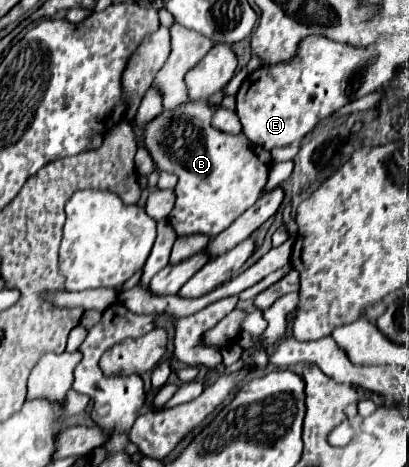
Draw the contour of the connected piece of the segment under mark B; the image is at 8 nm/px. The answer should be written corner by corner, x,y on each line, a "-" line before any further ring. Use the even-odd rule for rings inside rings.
190,100
176,110
164,110
140,126
142,146
152,156
156,168
178,176
176,204
168,222
178,236
184,237
177,237
173,245
172,265
204,250
210,238
220,234
230,222
246,212
262,196
268,178
270,152
248,142
244,136
232,136
214,128
214,110
216,108
208,100
-
202,234
208,234
210,238

